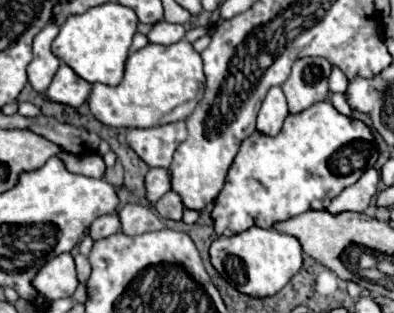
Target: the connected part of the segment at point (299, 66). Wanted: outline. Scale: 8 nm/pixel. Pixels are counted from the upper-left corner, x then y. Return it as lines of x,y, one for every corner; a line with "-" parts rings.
302,57
294,63
290,77
282,85
292,115
328,99
330,69
332,65
322,57

